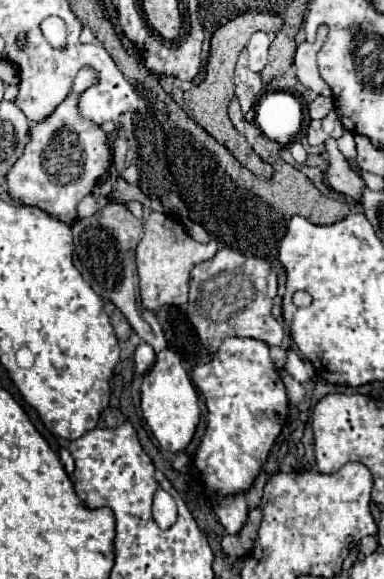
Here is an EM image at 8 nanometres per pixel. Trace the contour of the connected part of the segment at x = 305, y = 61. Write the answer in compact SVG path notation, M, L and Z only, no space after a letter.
M304 42L298 46L296 50L296 58L294 58L294 66L296 66L296 76L298 80L308 88L308 90L314 90L316 94L322 94L322 84L324 80L320 78L318 74L318 50L320 46L318 44L310 44L310 42Z

